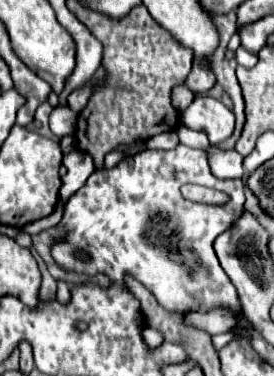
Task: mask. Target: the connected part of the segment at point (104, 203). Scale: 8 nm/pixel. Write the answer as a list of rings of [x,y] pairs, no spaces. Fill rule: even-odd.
[[[183,144],[171,152],[145,150],[119,162],[115,168],[93,172],[87,184],[69,198],[61,220],[69,238],[55,244],[51,254],[55,262],[67,270],[85,274],[103,272],[113,282],[121,282],[125,272],[129,272],[143,282],[167,310],[189,310],[189,306],[201,306],[201,310],[211,310],[213,306],[241,310],[235,286],[221,268],[213,242],[221,232],[233,226],[233,218],[241,214],[243,204],[241,178],[215,178],[205,150],[193,150]],[[183,184],[221,190],[229,200],[221,206],[189,202],[179,192]],[[79,252],[85,252],[87,258],[79,258]]]

